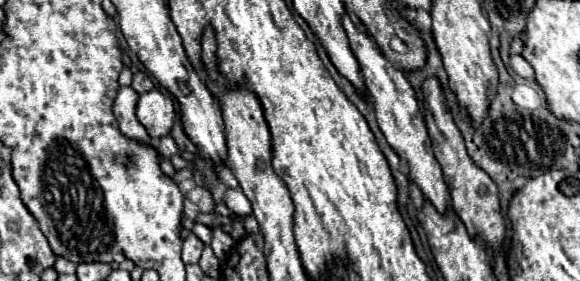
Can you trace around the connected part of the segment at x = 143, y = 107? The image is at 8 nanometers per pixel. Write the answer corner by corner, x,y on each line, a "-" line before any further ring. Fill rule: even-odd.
159,90
145,92
137,102
137,120
145,126
151,138
167,136
175,120
175,104

